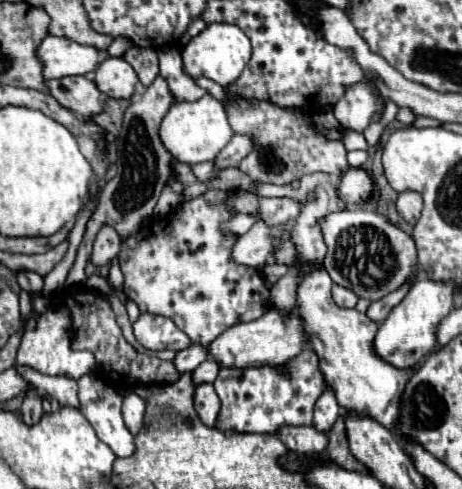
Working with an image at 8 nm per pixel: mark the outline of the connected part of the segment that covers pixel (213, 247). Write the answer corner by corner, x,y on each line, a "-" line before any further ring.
210,189
208,193
204,193
204,197
196,197
192,201
182,203
168,217
158,219
150,227
142,229
140,233
122,239
122,249
118,253
118,263
126,277
124,293
138,303
140,311
160,313
172,319
192,339
192,343
198,343
204,347
210,345
228,327
242,321
254,321
272,307
270,289
266,287
262,273
248,269
244,265
236,265
230,259
230,251
236,237
222,235
220,223
236,213
232,213
232,209
224,205
226,199
228,199
228,193

